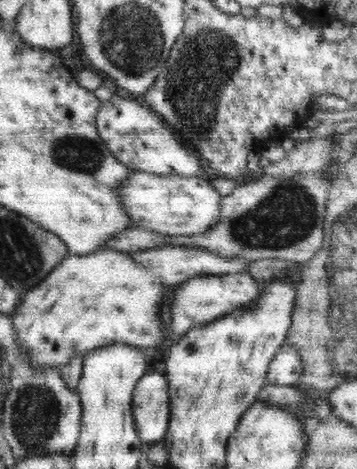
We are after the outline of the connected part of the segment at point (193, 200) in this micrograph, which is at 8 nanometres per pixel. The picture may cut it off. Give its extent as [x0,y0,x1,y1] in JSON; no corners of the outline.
[120,171,220,236]

